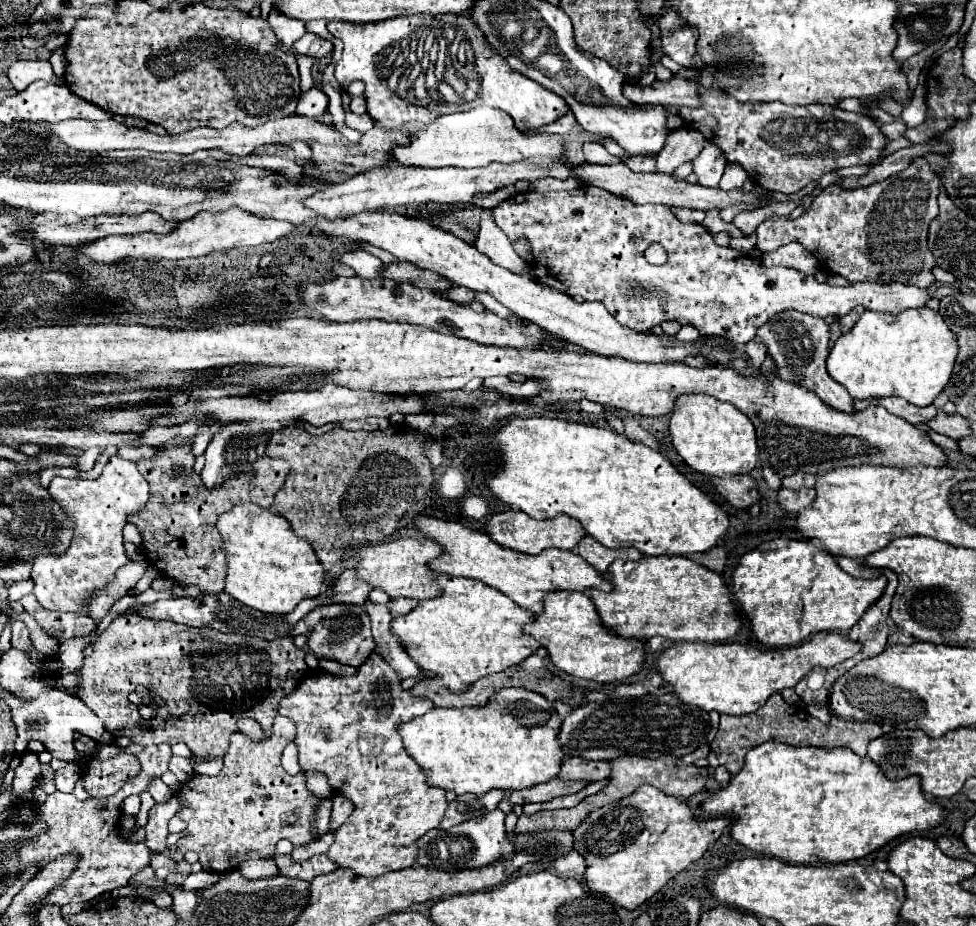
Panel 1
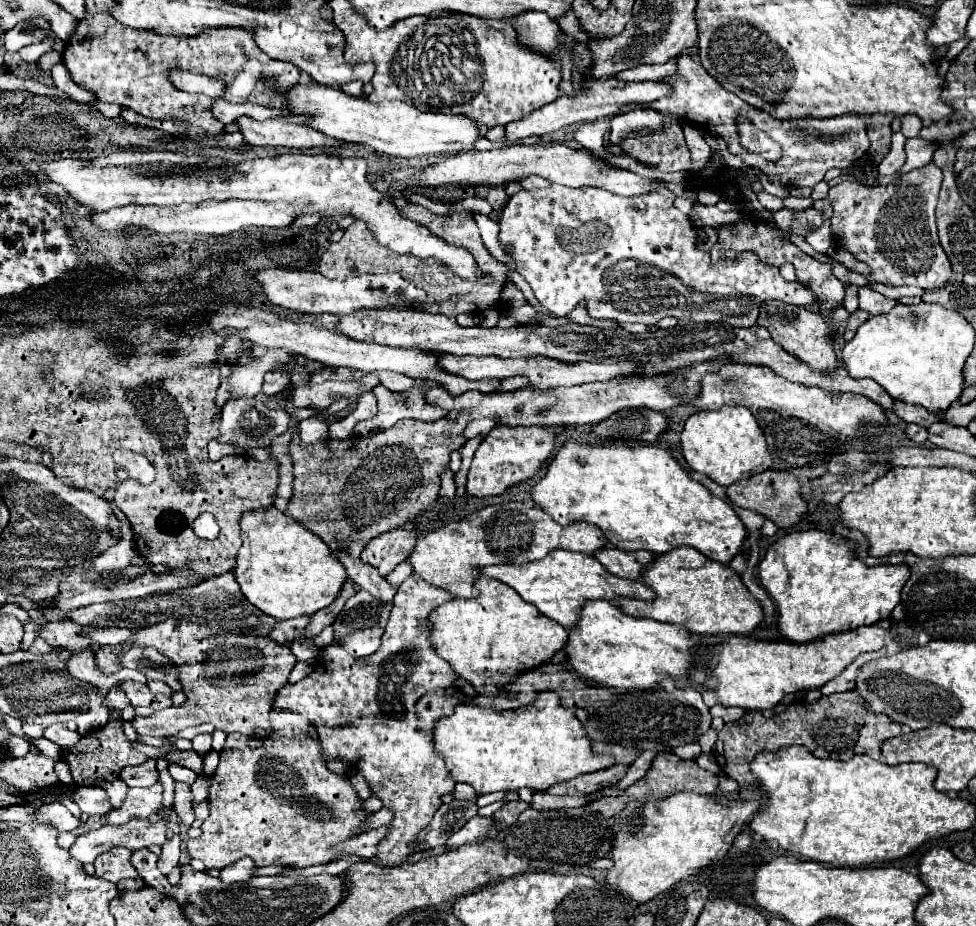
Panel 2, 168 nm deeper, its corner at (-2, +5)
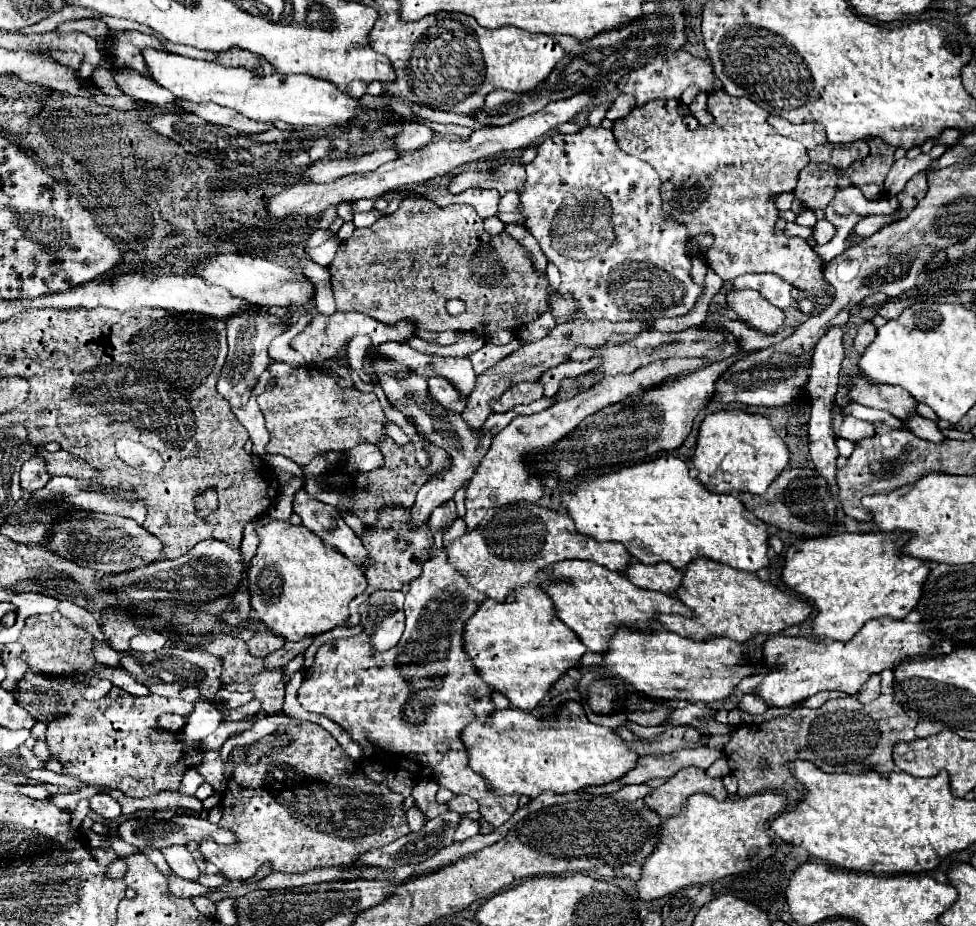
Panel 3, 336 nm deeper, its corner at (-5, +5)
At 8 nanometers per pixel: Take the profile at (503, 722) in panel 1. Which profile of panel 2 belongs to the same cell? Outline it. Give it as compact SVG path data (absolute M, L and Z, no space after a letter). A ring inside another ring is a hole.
M540 692L528 710L488 710L472 704L458 704L454 714L442 718L434 728L434 746L444 758L452 778L474 786L478 794L510 792L530 788L548 790L558 782L582 774L612 768L612 756L594 754L574 710L560 704L556 692Z

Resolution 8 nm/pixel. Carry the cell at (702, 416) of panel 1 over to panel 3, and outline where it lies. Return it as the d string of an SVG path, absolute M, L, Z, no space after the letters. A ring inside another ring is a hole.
M721 410L705 416L699 426L693 466L707 490L723 492L751 492L763 494L771 480L789 464L789 450L777 436L769 420L761 414L743 410Z

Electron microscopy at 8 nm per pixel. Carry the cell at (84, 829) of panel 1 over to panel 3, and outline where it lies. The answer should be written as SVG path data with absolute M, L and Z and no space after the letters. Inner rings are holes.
M117 858L113 860L109 866L107 866L107 878L109 880L123 880L125 878L125 872L127 872L127 862L123 858Z

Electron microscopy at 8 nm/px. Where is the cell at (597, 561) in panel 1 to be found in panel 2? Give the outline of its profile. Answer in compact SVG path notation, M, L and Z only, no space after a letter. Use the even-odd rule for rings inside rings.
M602 548L598 554L596 554L596 560L602 562L602 566L610 572L610 574L616 574L620 578L626 578L626 580L638 580L642 578L646 566L650 562L654 562L654 554L648 552L648 550L640 550L640 552L624 552L624 550L618 550L618 548Z

